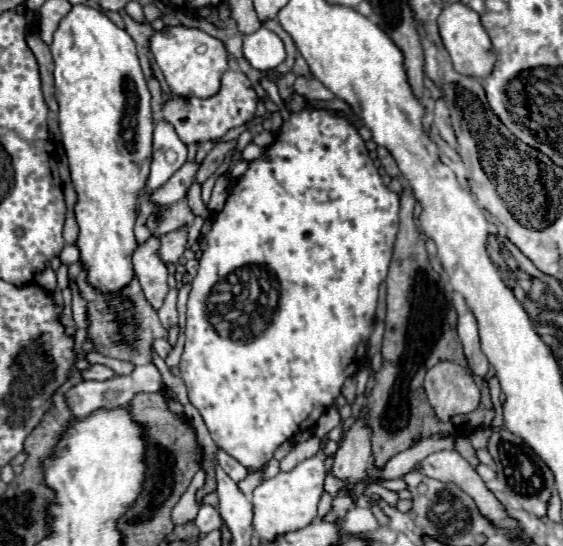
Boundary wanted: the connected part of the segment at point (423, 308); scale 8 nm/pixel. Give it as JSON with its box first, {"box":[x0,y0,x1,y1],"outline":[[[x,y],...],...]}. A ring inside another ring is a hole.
{"box":[366,188,494,468],"outline":[[[410,188],[400,192],[400,230],[394,246],[394,256],[388,270],[388,314],[386,314],[386,332],[382,342],[382,368],[374,376],[374,388],[366,400],[366,426],[372,430],[372,456],[374,466],[384,468],[386,462],[402,450],[412,446],[416,436],[426,438],[434,434],[450,436],[470,436],[480,426],[490,426],[494,418],[494,406],[490,400],[490,390],[486,378],[472,374],[478,388],[482,390],[480,406],[464,416],[456,416],[450,422],[436,420],[426,396],[424,396],[424,376],[434,364],[442,360],[456,362],[466,368],[466,358],[462,354],[462,344],[456,334],[456,310],[446,298],[440,276],[434,272],[420,238],[420,228],[414,222],[416,198]]]}

